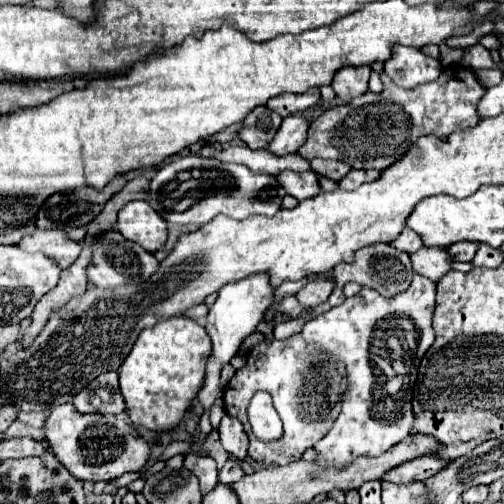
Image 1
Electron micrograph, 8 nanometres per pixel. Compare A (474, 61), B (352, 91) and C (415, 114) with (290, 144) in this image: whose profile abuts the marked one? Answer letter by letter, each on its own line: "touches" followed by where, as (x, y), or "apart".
A: apart
B: apart
C: touches (305, 137)

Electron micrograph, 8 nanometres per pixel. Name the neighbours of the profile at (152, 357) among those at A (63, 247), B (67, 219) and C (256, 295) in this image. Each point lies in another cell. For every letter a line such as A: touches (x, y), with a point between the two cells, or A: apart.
A: apart
B: apart
C: touches (210, 338)

